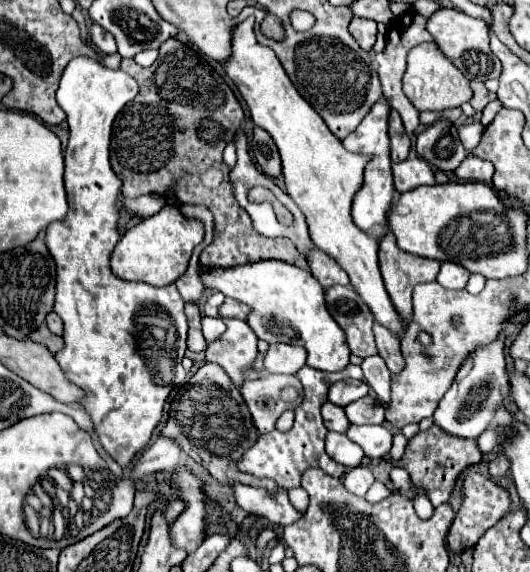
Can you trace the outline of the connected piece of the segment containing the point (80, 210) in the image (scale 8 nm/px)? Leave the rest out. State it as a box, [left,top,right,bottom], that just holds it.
[46,55,188,467]

